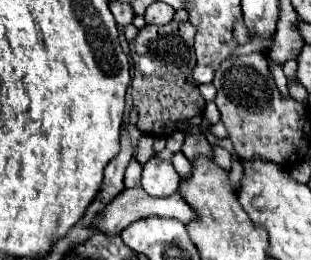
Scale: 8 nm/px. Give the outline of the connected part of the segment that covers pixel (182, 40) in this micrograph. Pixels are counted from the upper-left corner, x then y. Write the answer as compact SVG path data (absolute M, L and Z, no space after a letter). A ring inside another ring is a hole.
M170 22L164 26L144 26L136 38L130 40L130 56L134 60L130 90L140 116L136 126L142 134L168 138L172 132L176 132L176 124L180 120L204 112L206 100L200 96L198 86L188 82L188 76L196 66L194 34L196 32L188 22Z

